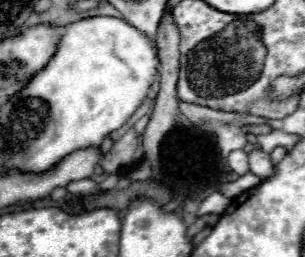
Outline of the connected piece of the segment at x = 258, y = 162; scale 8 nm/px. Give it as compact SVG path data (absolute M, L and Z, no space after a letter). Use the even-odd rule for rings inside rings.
M254 149L248 157L250 157L250 171L252 171L256 177L268 179L268 177L272 177L272 173L276 173L276 167L274 167L270 155L264 153L262 149Z

